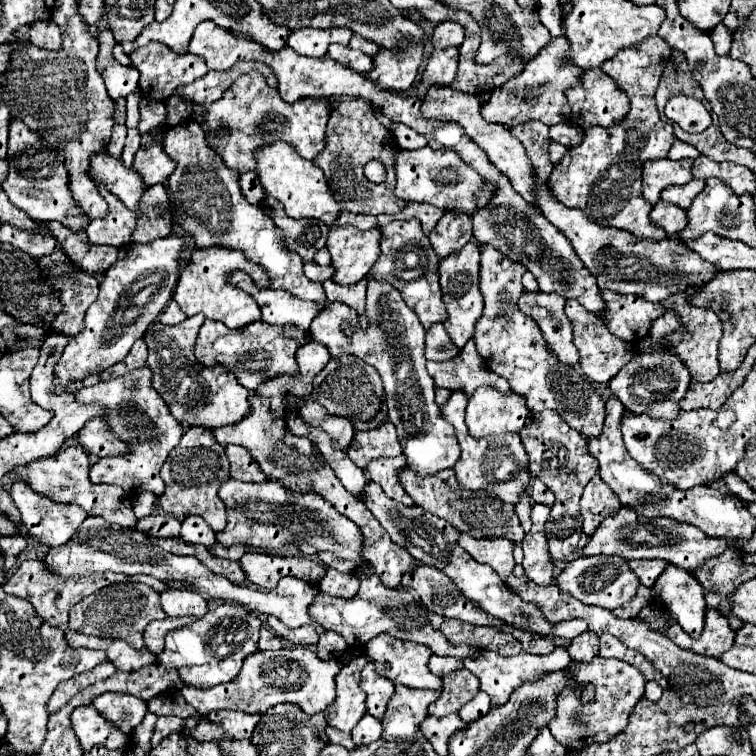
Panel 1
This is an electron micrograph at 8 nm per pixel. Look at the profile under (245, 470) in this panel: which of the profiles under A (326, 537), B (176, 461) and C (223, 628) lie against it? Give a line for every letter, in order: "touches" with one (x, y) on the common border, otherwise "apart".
A: touches (247, 482)
B: touches (227, 461)
C: apart

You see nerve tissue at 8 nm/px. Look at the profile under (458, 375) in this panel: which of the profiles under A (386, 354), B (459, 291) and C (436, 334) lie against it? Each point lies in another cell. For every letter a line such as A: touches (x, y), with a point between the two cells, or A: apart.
A: touches (430, 374)
B: touches (465, 344)
C: touches (443, 360)

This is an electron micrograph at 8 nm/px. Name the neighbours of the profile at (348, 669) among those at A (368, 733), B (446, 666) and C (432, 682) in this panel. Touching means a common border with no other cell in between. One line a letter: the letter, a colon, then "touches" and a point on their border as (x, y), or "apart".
A: touches (358, 721)
B: apart
C: touches (367, 657)

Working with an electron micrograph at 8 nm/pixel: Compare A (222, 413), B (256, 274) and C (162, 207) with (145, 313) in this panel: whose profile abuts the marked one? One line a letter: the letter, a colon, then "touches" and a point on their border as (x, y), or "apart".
A: touches (147, 328)
B: touches (176, 286)
C: touches (150, 241)

